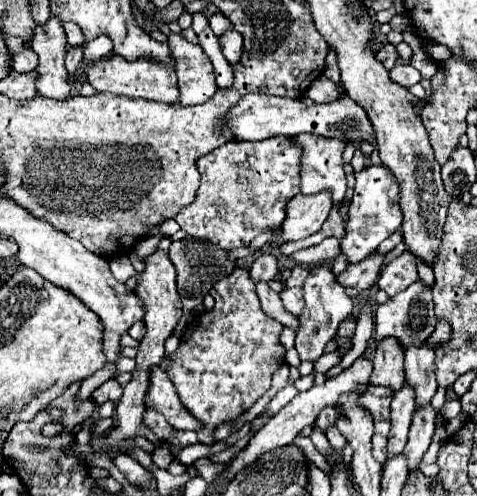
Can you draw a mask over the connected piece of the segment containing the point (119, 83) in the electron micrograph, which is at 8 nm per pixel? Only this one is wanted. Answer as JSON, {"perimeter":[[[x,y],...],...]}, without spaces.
{"perimeter":[[[118,54],[106,56],[98,62],[92,62],[86,68],[86,80],[98,92],[112,92],[118,96],[128,96],[128,98],[146,98],[146,100],[172,104],[180,96],[174,68],[162,66],[160,62],[150,62],[150,58],[136,58],[134,62],[126,62],[124,58],[118,58]]]}

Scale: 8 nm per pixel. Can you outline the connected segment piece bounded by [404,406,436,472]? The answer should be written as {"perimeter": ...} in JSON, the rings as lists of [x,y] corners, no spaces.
{"perimeter":[[[430,406],[414,412],[410,434],[408,434],[408,444],[404,448],[404,456],[406,456],[410,472],[418,468],[422,456],[426,454],[430,446],[430,440],[434,436],[434,420],[436,420],[436,412]]]}

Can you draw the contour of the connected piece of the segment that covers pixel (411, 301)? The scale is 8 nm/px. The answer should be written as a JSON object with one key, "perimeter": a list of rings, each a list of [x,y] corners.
{"perimeter":[[[414,282],[408,290],[400,292],[398,296],[390,298],[386,304],[380,304],[376,310],[376,334],[374,340],[380,342],[382,338],[396,338],[400,346],[422,346],[426,338],[434,332],[436,316],[434,316],[434,302],[432,302],[432,288],[422,286],[422,282]]]}

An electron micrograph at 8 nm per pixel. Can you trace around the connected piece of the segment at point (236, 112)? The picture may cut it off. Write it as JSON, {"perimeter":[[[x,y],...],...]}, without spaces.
{"perimeter":[[[246,94],[240,98],[226,114],[224,126],[230,130],[232,140],[266,140],[278,134],[286,136],[298,136],[302,132],[312,132],[318,136],[328,138],[342,138],[346,136],[352,144],[360,144],[362,140],[374,138],[372,124],[360,104],[350,100],[348,96],[334,100],[330,104],[312,104],[306,106],[302,100],[290,100],[290,98],[278,98],[278,96],[266,96],[266,94]]]}

